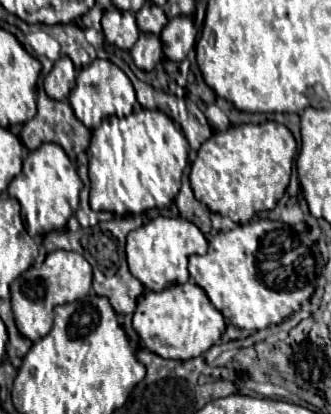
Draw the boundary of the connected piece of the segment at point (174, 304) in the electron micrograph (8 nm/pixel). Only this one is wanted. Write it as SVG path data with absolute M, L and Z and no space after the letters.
M193 280L185 284L173 284L163 292L143 292L137 300L133 314L133 328L141 338L141 346L171 360L189 360L207 352L221 340L225 330L223 314L207 300L203 288Z

